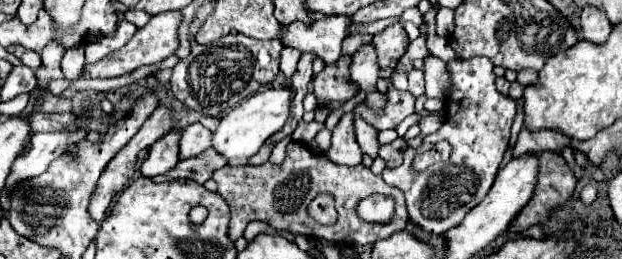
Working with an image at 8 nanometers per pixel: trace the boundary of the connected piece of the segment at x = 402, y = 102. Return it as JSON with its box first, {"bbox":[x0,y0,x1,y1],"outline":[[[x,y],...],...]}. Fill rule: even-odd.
{"bbox":[356,84,414,130],"outline":[[[388,84],[386,90],[386,108],[378,114],[370,112],[366,108],[366,104],[358,104],[356,112],[368,122],[372,124],[374,120],[374,128],[376,130],[388,130],[388,128],[396,128],[406,116],[410,116],[414,112],[414,96],[408,90],[398,90],[392,84]]]}

